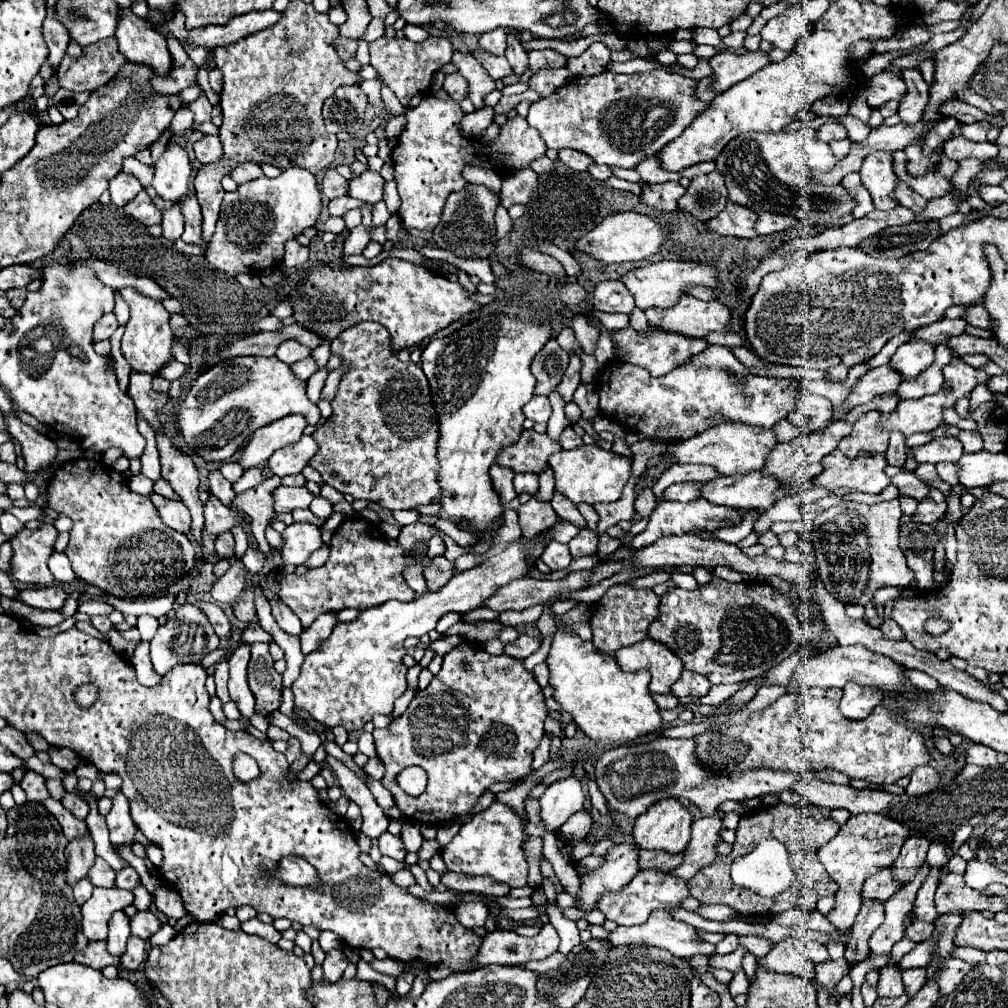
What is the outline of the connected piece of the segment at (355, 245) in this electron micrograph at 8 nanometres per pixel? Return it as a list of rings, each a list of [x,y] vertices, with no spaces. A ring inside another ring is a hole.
[[[363,225],[351,229],[351,235],[348,236],[345,245],[343,245],[343,255],[359,255],[367,247],[369,241],[371,241],[369,229],[365,229]]]

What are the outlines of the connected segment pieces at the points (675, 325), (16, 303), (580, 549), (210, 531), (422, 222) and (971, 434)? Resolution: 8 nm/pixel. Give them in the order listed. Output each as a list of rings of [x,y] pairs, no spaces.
[[[683,295],[677,305],[669,309],[647,309],[649,325],[665,331],[675,331],[685,337],[705,339],[711,331],[727,333],[731,312],[718,300],[704,302],[691,295]]]
[[[21,287],[21,289],[9,289],[5,297],[9,299],[9,303],[11,303],[13,309],[19,309],[23,305],[23,297],[25,295],[27,295],[27,287]]]
[[[583,529],[577,533],[575,539],[571,539],[569,549],[573,557],[583,557],[583,555],[595,555],[597,551],[597,533],[591,529]]]
[[[209,495],[209,499],[205,501],[203,507],[205,507],[205,529],[203,529],[203,535],[217,537],[219,533],[229,531],[235,525],[241,525],[244,522],[248,526],[248,533],[250,534],[249,545],[258,546],[251,530],[251,521],[245,515],[239,515],[239,513],[227,509],[215,495]]]
[[[433,95],[425,97],[417,107],[407,109],[407,127],[397,139],[397,147],[393,149],[393,165],[395,165],[395,181],[401,195],[399,217],[407,229],[433,231],[441,219],[443,203],[451,191],[459,191],[467,185],[461,177],[461,169],[467,165],[481,165],[491,169],[525,169],[529,161],[545,155],[547,147],[543,145],[539,133],[529,127],[523,117],[509,119],[501,127],[501,135],[495,143],[485,145],[477,139],[467,139],[459,133],[459,121],[463,111],[457,101],[441,101]]]
[[[959,431],[957,439],[961,441],[965,453],[977,453],[983,449],[983,439],[977,431]]]

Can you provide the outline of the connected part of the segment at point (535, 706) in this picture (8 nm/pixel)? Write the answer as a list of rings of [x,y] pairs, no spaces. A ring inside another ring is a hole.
[[[463,641],[455,649],[451,649],[443,657],[441,671],[433,677],[427,689],[417,691],[409,709],[403,717],[395,719],[387,729],[375,729],[375,747],[377,757],[385,765],[383,787],[389,789],[395,797],[397,807],[403,811],[405,817],[419,823],[445,823],[445,821],[459,821],[467,823],[471,817],[467,811],[479,801],[485,789],[497,781],[521,781],[533,769],[533,751],[539,745],[545,729],[543,721],[547,717],[547,705],[543,697],[543,689],[537,685],[533,673],[529,673],[521,659],[509,655],[489,655],[483,647]],[[457,669],[465,671],[463,679],[455,679]],[[417,765],[427,771],[429,783],[421,797],[407,795],[397,785],[397,775],[409,767]]]

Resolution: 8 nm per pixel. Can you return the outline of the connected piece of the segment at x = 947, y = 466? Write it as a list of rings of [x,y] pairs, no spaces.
[[[939,463],[939,465],[937,465],[939,477],[941,477],[945,483],[949,483],[949,485],[957,485],[957,483],[959,483],[955,469],[957,469],[957,467],[951,465],[951,463]]]

